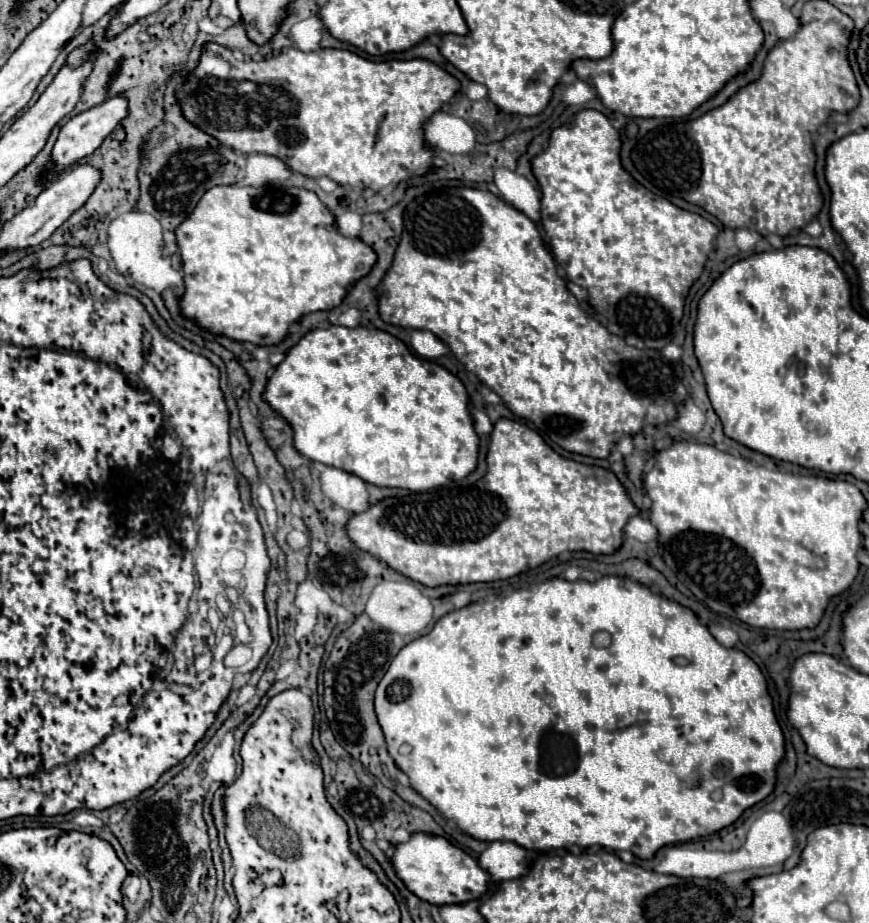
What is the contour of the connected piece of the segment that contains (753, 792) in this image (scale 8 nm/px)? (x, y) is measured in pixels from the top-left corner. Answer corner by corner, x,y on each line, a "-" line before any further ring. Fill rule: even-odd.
613,575
597,581
567,581
557,577
515,591
509,597
473,603
443,615
431,633
405,645
391,661
375,693
375,711
385,733
389,755
409,777
417,793
471,837
481,841
513,841
535,853
569,849
573,845
601,845
613,851
633,851
639,859
653,859
665,845
685,843
721,831
735,823
745,809
769,797
777,785
777,765
785,757
785,737
775,719
773,699
759,665
743,651
727,649
717,643
691,609
651,593
633,579
-
595,631
611,633
611,647
595,647
-
679,659
687,659
689,665
679,665
-
403,743
413,747
409,755
399,755
399,745
-
715,791
721,791
719,799
713,799

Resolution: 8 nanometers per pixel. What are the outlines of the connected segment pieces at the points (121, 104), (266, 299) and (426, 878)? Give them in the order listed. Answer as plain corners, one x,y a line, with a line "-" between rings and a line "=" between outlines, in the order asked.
119,93
119,95
113,95
113,97
105,99
101,105
95,105
95,107
75,115
75,117
71,117
67,121
67,125
61,127
57,143
55,143
53,153
51,153
53,173
65,173
73,165
77,165
79,159
91,155
101,145
101,141
117,127
117,121
123,121
127,115
129,115
129,101
127,101
125,95
=
237,185
235,187
213,187
201,197
195,211
177,227
175,235
177,235
177,243
179,243
179,251
183,259
183,275
185,275
185,293
181,297
183,315
197,319
197,323
209,329
211,333
221,333
235,341
249,341
255,345
279,345
287,337
289,327
297,323
301,317
315,313
315,311
329,311
341,305
349,289
355,285
355,281
367,277
369,269
373,269
373,265
377,263
377,255
373,253
373,249
369,249
369,245
365,245
361,239
343,237
339,233
333,213
323,205
323,201
313,191
293,189
293,187
283,187
283,185
269,185
265,189
237,187
=
413,833
407,843
395,845
391,863
397,877
413,891
419,899
433,905
457,905
461,901
477,901
491,889
491,877
477,865
477,861
463,849
451,845
445,837

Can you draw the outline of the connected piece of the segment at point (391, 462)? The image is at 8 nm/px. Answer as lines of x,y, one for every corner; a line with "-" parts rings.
331,325
327,329
309,331
287,353
285,361
281,365
277,365
273,377
267,383
267,389
265,389
263,397
293,427
293,443
295,443
295,449
301,455
305,455
305,457
309,457
311,461
317,461
317,463
339,467
339,469
343,469
347,473
353,473
353,475
361,477
363,481
367,481
371,485
377,485
377,487
399,487
399,489
409,489
409,491
425,491
425,489
435,489
435,487
441,487
441,485
449,485
449,481
455,481
455,479
457,481
465,479
477,467
479,435
475,433
473,415
469,411
469,395
467,395
463,383
453,373
449,373
445,367
441,367
433,361
427,361
423,357
417,357
415,353
409,351
409,347
401,339
397,339
397,337
393,337
385,331
379,331
379,329
377,329
377,333
369,333
363,327
347,329
347,327

